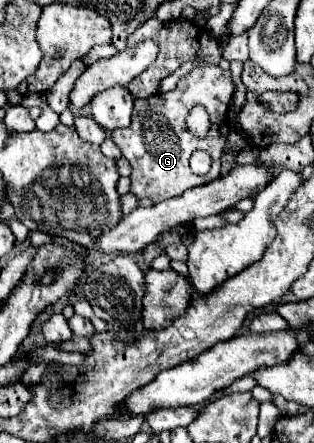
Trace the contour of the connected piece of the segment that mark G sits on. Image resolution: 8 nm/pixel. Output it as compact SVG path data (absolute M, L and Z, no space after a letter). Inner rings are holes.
M204 64L204 66L196 66L186 76L182 76L174 90L152 96L150 100L134 102L132 124L128 128L118 128L112 132L112 140L118 144L124 158L132 166L132 176L130 176L132 194L136 194L138 198L146 196L152 202L164 202L168 198L180 196L186 188L202 186L202 184L208 184L210 178L218 178L220 158L216 156L216 148L224 148L226 144L226 132L228 132L226 108L228 108L232 90L234 90L234 84L228 70L222 70L220 66ZM196 104L208 106L208 114L212 120L210 134L208 138L202 138L202 140L194 138L184 124L184 118ZM198 148L206 150L212 158L212 170L206 176L196 176L188 168L188 158Z

